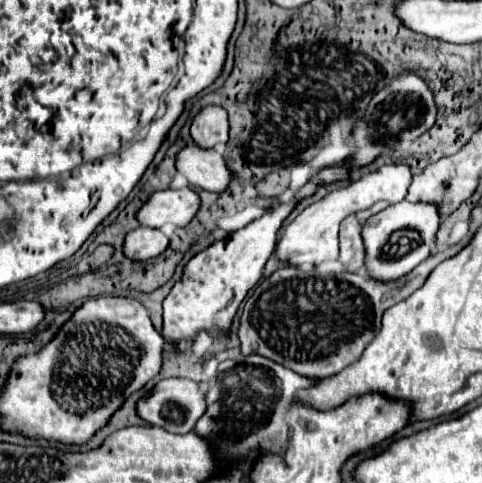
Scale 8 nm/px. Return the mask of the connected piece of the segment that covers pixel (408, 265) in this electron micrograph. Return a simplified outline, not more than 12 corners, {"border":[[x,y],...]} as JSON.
{"border":[[402,200],[364,224],[364,270],[396,280],[430,256],[440,208]]}

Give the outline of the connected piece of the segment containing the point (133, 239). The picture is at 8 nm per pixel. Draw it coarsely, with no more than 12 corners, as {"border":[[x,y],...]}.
{"border":[[158,228],[128,232],[124,254],[148,260],[162,254],[170,238]]}

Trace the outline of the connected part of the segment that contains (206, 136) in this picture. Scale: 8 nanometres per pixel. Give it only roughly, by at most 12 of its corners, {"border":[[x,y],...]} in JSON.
{"border":[[204,108],[190,134],[200,148],[228,142],[228,114]]}

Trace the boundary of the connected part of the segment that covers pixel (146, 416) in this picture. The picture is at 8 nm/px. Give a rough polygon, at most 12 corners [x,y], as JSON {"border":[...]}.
{"border":[[188,378],[160,380],[136,402],[152,426],[194,428],[204,392]]}

